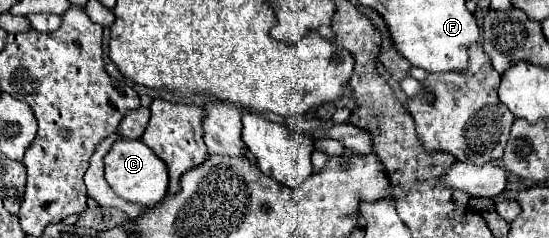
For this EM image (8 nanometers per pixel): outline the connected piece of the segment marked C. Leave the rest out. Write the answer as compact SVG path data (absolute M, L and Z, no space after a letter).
M117 139L111 151L105 155L105 179L109 187L125 201L153 207L161 203L167 195L169 179L167 179L167 165L161 161L143 141L139 139Z

